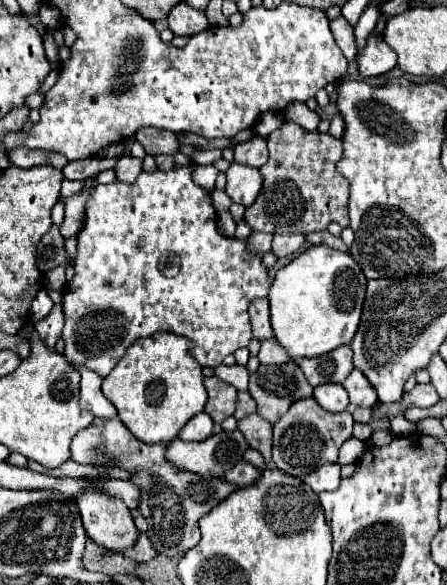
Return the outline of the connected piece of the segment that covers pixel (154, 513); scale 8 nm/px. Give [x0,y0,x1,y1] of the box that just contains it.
[73,418,235,556]

